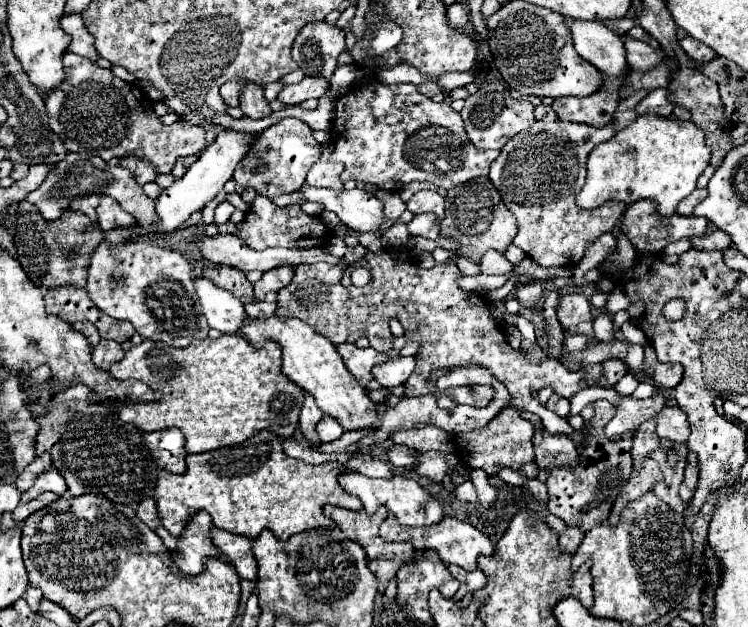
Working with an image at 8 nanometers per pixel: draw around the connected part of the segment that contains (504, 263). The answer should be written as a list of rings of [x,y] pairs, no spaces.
[[[488,250],[482,260],[480,260],[480,268],[482,274],[508,274],[508,270],[512,270],[512,262],[506,260],[506,256],[498,250]]]

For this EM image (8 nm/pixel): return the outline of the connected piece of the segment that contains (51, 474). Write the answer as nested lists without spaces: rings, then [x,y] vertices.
[[[50,466],[48,470],[44,470],[44,472],[34,480],[34,486],[32,486],[28,492],[22,494],[22,500],[20,500],[20,502],[28,502],[28,500],[36,498],[38,494],[42,494],[42,492],[46,492],[46,490],[50,490],[50,492],[54,492],[54,494],[58,494],[58,496],[62,496],[62,494],[66,492],[66,480],[64,480],[64,476],[56,470],[56,466]]]

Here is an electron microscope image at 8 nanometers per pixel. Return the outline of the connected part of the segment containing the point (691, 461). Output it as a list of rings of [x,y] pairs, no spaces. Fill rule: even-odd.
[[[688,454],[688,466],[686,466],[686,476],[684,476],[684,482],[680,486],[680,498],[684,502],[688,502],[694,494],[698,486],[698,462],[696,462],[696,454]]]

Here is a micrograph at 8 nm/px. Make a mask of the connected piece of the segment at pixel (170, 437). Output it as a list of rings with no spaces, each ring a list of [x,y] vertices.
[[[168,428],[160,432],[142,432],[142,440],[160,468],[166,468],[176,474],[184,472],[186,450],[184,450],[184,436],[180,430]]]

